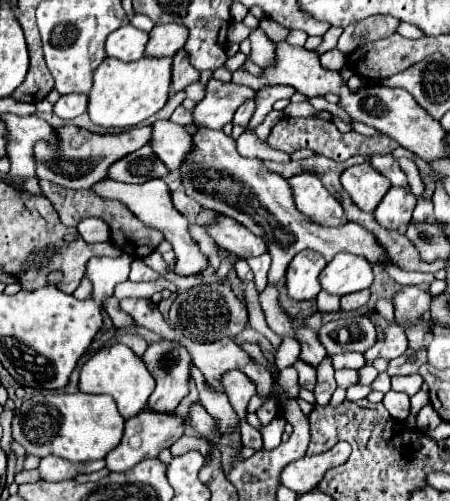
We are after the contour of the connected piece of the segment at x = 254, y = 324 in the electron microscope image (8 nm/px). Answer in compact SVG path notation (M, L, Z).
M253 281L246 284L244 292L249 313L249 325L255 331L265 336L271 342L274 350L276 351L282 341L282 338L268 327L264 313L259 304L258 293Z

